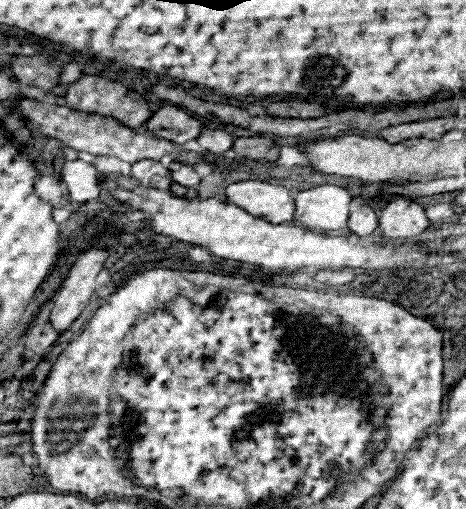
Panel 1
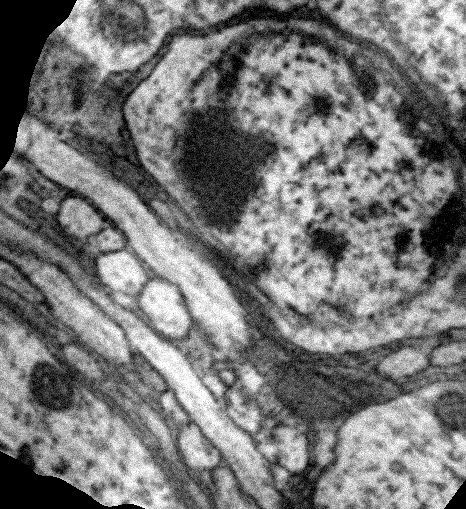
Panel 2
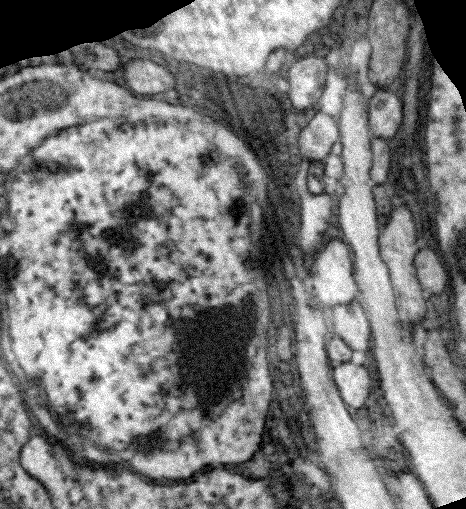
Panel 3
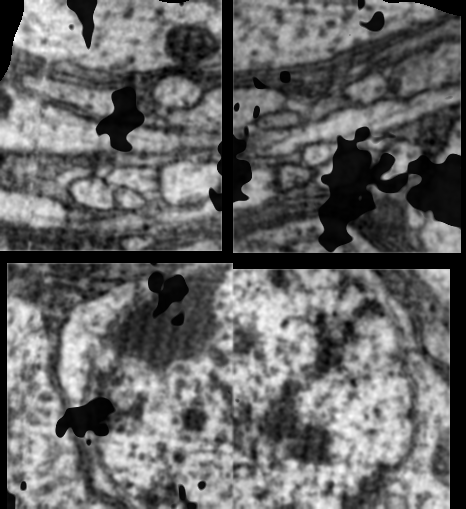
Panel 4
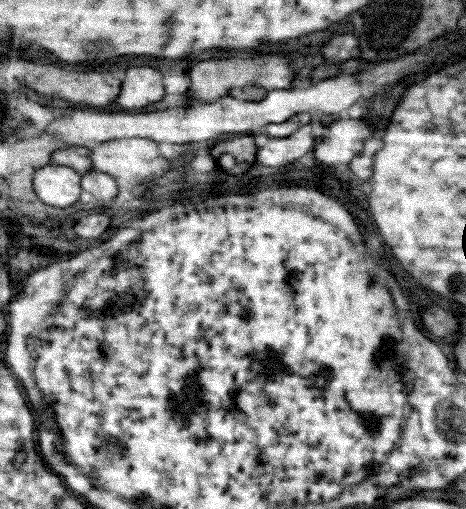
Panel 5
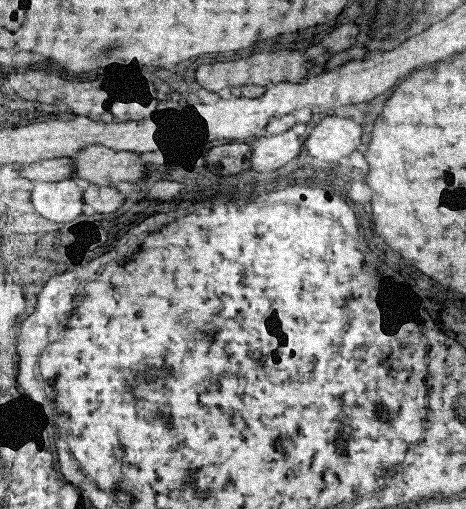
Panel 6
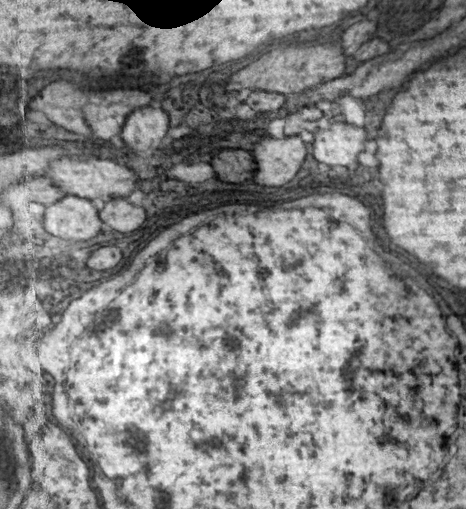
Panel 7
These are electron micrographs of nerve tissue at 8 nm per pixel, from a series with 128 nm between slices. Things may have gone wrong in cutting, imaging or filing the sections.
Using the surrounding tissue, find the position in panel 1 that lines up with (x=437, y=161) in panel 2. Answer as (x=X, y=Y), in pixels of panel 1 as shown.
(x=165, y=495)

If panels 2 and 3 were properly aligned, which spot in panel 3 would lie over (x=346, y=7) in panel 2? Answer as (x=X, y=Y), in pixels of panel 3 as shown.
(x=14, y=406)

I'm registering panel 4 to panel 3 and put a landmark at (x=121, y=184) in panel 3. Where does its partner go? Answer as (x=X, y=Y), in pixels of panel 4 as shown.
(x=339, y=381)

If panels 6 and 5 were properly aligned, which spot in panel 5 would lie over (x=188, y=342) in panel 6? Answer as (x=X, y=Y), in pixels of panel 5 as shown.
(x=175, y=337)

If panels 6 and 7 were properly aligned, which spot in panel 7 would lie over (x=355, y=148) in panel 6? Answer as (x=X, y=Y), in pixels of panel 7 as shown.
(x=371, y=149)

